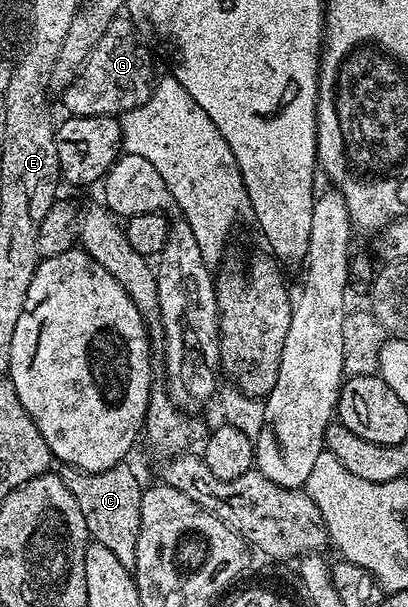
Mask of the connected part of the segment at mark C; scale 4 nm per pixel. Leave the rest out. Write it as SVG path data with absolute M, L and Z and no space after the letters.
M126 463L113 465L104 471L93 473L77 469L74 465L62 465L60 476L64 487L68 487L68 491L72 491L76 503L80 506L80 515L84 515L84 523L91 538L104 547L108 547L108 551L112 551L112 555L116 555L116 559L120 559L120 563L133 566L136 559L136 539L140 539L140 503L144 485L143 482L138 482L137 475L128 466L129 464Z

